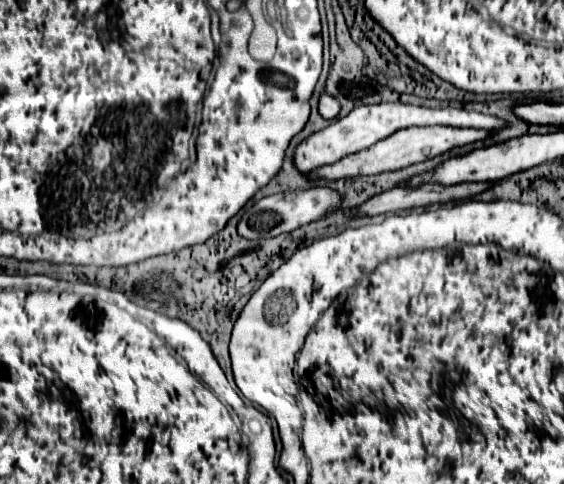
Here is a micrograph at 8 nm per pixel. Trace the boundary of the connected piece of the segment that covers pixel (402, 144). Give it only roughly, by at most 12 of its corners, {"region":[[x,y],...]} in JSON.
{"region":[[404,128],[394,136],[310,172],[354,178],[400,170],[494,130]]}

